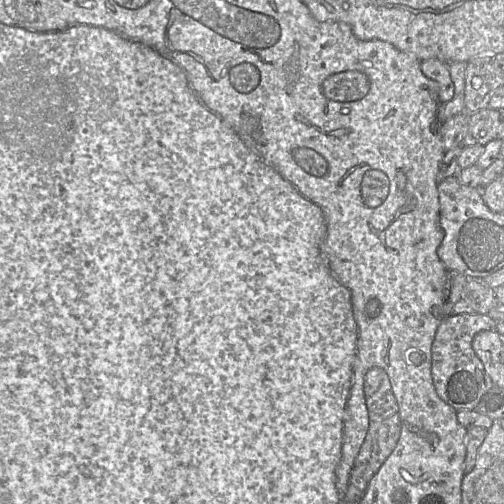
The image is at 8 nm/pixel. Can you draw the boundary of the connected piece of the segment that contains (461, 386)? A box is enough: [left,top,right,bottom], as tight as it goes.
[431,313,496,411]

